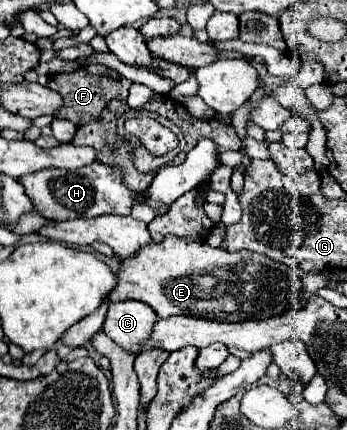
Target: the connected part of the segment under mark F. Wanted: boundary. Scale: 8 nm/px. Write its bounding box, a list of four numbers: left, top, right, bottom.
[47,65,131,127]

